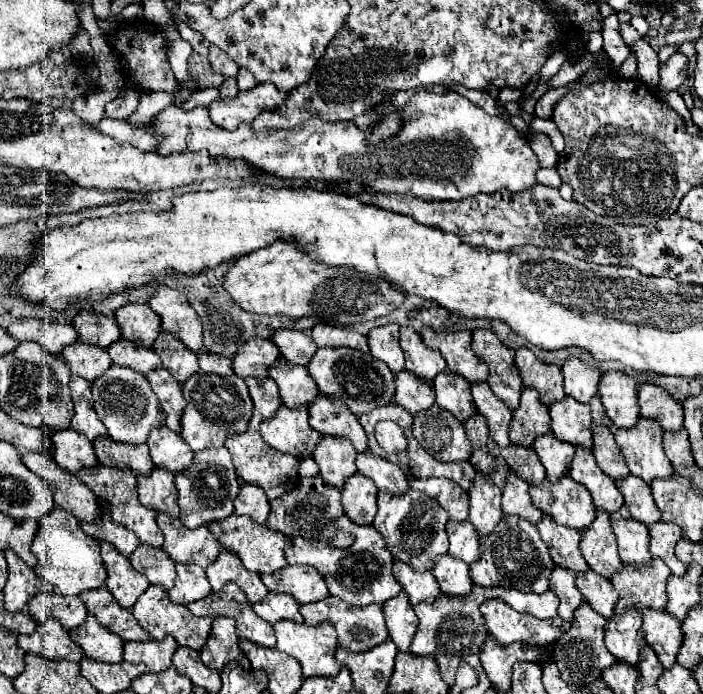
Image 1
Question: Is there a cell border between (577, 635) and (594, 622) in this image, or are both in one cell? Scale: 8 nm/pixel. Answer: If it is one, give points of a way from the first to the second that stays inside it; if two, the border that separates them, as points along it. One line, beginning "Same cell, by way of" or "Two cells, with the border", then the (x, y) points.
Same cell, by way of (587, 629)

